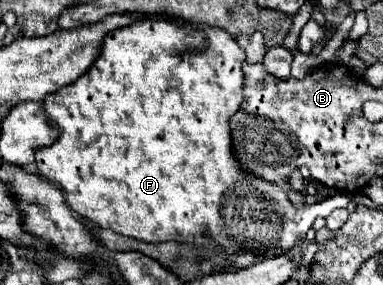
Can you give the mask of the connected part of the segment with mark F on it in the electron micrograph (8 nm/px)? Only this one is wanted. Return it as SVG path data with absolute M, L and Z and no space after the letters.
M152 16L152 18L138 20L138 22L134 22L126 28L118 28L118 30L110 32L104 38L104 46L102 46L102 52L96 58L96 62L76 82L60 88L58 92L46 96L46 100L44 100L46 116L60 130L60 138L52 146L46 146L46 148L36 152L36 164L40 168L40 174L46 180L60 186L60 190L66 196L66 202L70 204L70 208L80 218L90 220L92 224L96 224L100 228L110 228L110 230L114 230L122 236L130 236L130 238L136 238L136 240L142 240L142 242L170 242L170 240L174 240L174 242L190 244L190 246L204 250L204 252L206 250L208 252L248 250L252 254L264 252L262 254L264 258L278 256L280 252L294 246L298 236L306 234L318 216L326 218L332 210L346 208L346 204L352 200L352 196L338 192L336 196L330 196L330 198L326 198L326 200L322 200L320 204L314 204L314 206L310 206L310 204L292 206L292 202L286 198L286 194L284 194L284 190L280 190L280 186L276 186L272 182L264 182L264 180L256 178L254 174L248 174L240 166L240 162L234 156L234 148L232 148L230 118L240 110L240 104L244 100L244 94L242 94L242 82L244 82L242 62L244 60L246 60L244 50L222 28L206 28L206 30L188 28L186 30L184 26L180 26L172 20Z

